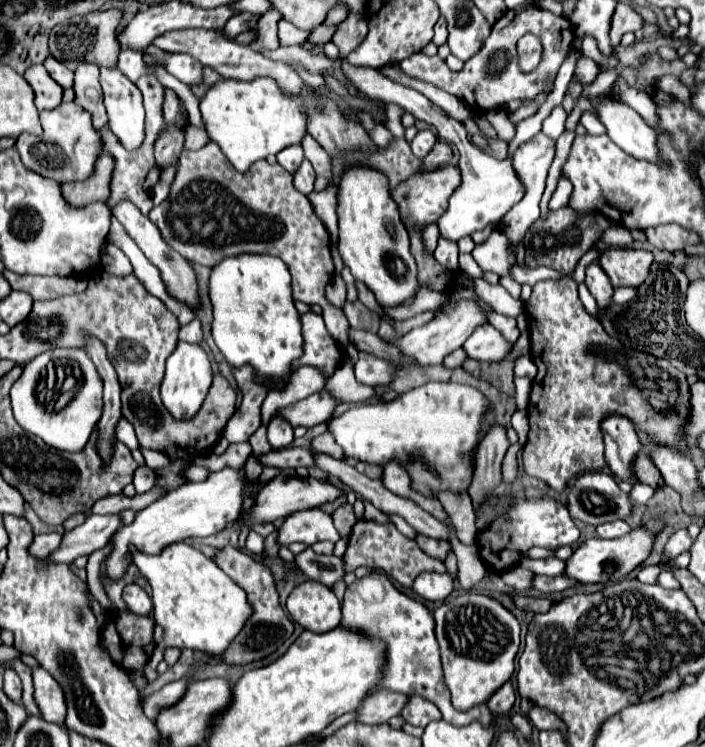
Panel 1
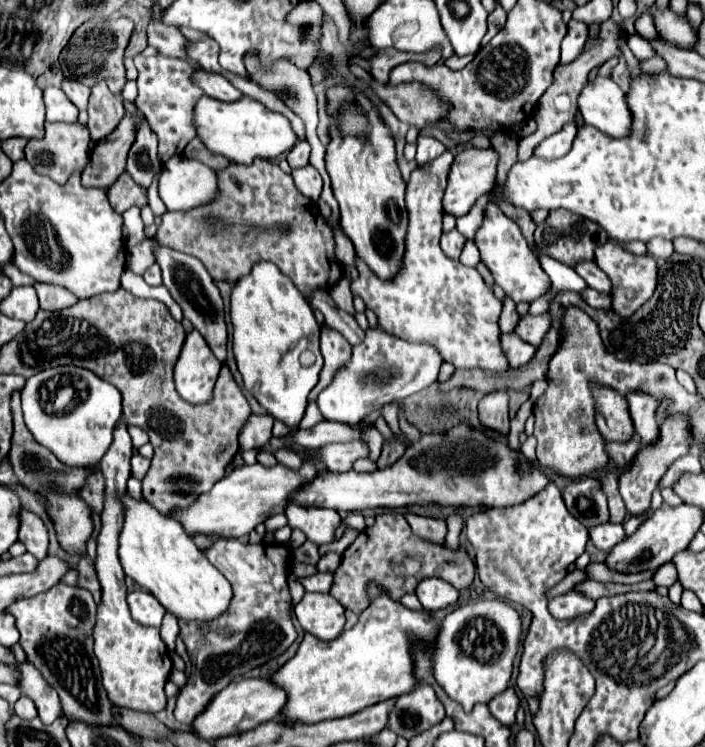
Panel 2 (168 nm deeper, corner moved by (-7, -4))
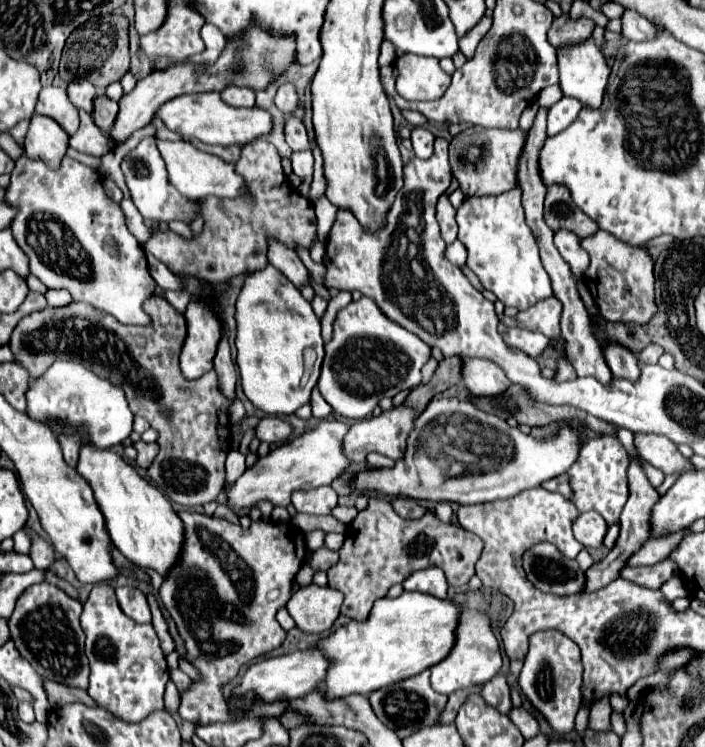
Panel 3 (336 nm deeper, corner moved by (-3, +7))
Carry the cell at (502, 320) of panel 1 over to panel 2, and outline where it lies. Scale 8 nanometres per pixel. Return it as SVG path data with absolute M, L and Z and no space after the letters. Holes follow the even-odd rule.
M549 312L547 314L539 314L539 316L527 314L525 318L521 318L521 322L517 326L517 334L523 340L527 340L529 344L539 346L541 340L545 338L545 334L549 332L549 328L551 328L551 316L549 316Z

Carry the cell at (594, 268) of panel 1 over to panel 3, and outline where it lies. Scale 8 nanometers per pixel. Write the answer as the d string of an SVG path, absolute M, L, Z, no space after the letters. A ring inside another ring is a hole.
M561 229L555 233L555 245L557 245L561 257L569 263L571 271L577 277L583 277L583 273L587 271L587 265L589 265L589 257L587 257L587 251L581 247L579 237L573 235L571 231Z

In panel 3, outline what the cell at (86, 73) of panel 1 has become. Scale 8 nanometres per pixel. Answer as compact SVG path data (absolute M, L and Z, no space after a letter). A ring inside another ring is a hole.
M97 95L95 97L95 101L93 101L93 121L103 133L107 133L111 129L113 121L117 117L117 111L119 111L117 101L109 99L107 95Z

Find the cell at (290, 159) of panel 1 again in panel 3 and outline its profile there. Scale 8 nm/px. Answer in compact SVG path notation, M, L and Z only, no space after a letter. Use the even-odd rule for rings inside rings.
M291 117L285 125L285 141L293 151L307 151L309 149L309 139L307 139L307 129L299 117Z

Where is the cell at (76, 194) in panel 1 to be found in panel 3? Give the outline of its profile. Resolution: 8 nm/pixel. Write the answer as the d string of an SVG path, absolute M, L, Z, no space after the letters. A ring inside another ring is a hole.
M247 29L247 33L241 39L229 41L217 63L197 67L197 65L171 65L167 69L155 71L143 79L137 81L135 89L119 99L119 115L115 119L115 125L109 129L109 147L115 149L115 141L125 143L127 137L131 137L135 131L147 127L151 119L155 117L155 109L163 105L165 101L183 95L183 93L203 93L203 91L221 91L227 85L239 85L249 89L265 89L271 81L275 81L285 67L293 63L293 51L295 51L295 39L281 39L273 37L269 33L263 33L261 29Z

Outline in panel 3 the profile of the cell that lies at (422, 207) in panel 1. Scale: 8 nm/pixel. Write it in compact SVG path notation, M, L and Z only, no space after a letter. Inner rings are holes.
M469 127L449 143L451 171L465 197L497 195L517 187L517 159L525 145L527 133L521 129L483 129Z

